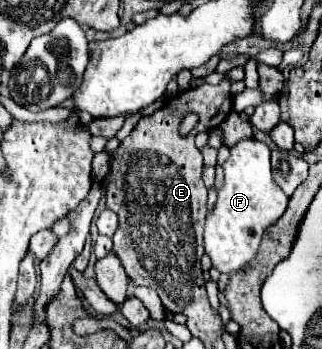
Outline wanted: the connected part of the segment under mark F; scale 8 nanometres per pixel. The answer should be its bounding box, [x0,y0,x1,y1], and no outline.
[205,138,287,276]

